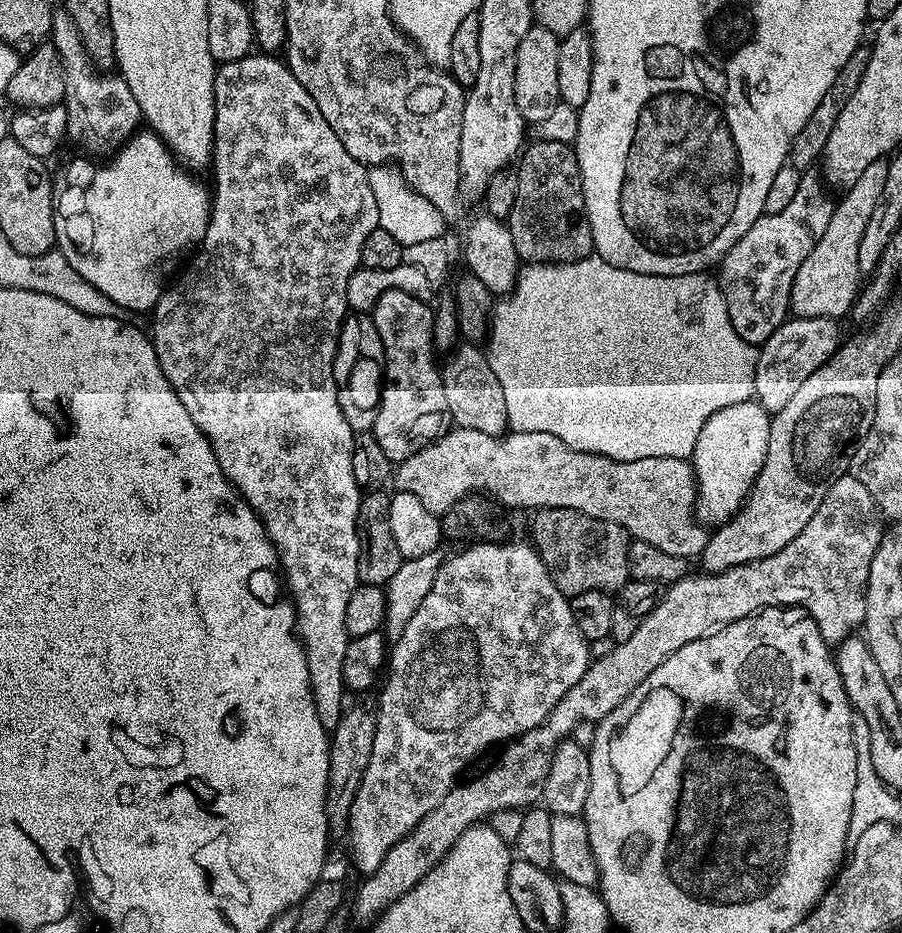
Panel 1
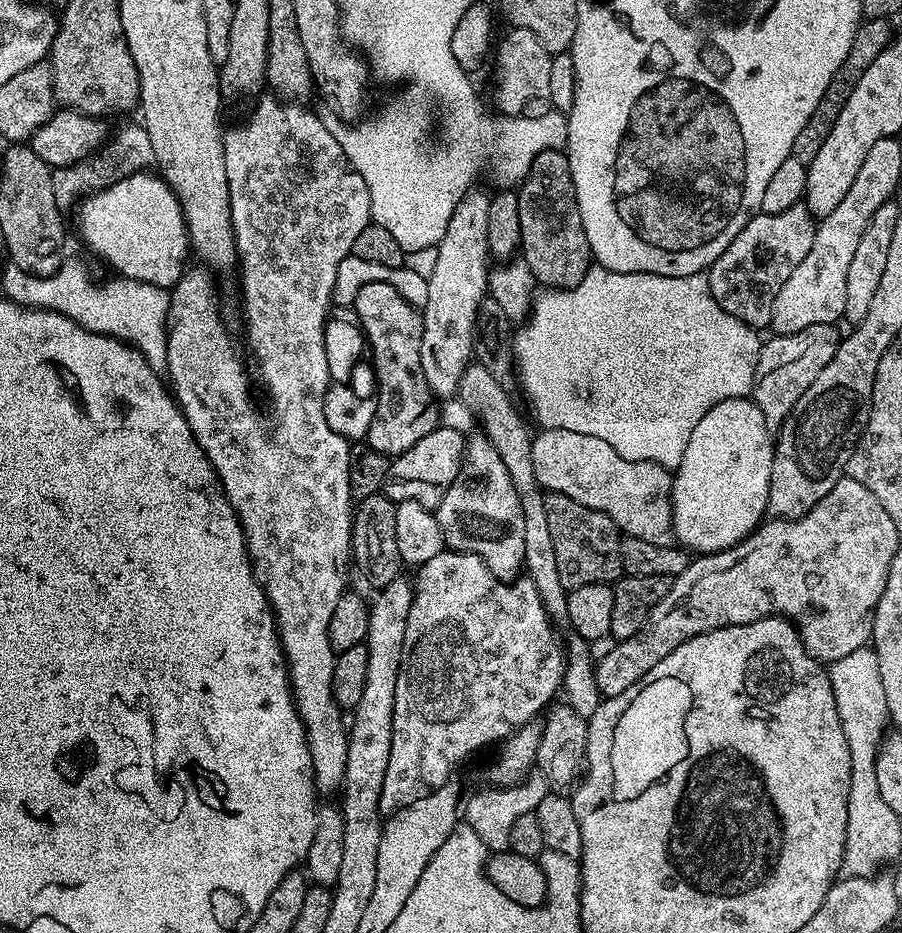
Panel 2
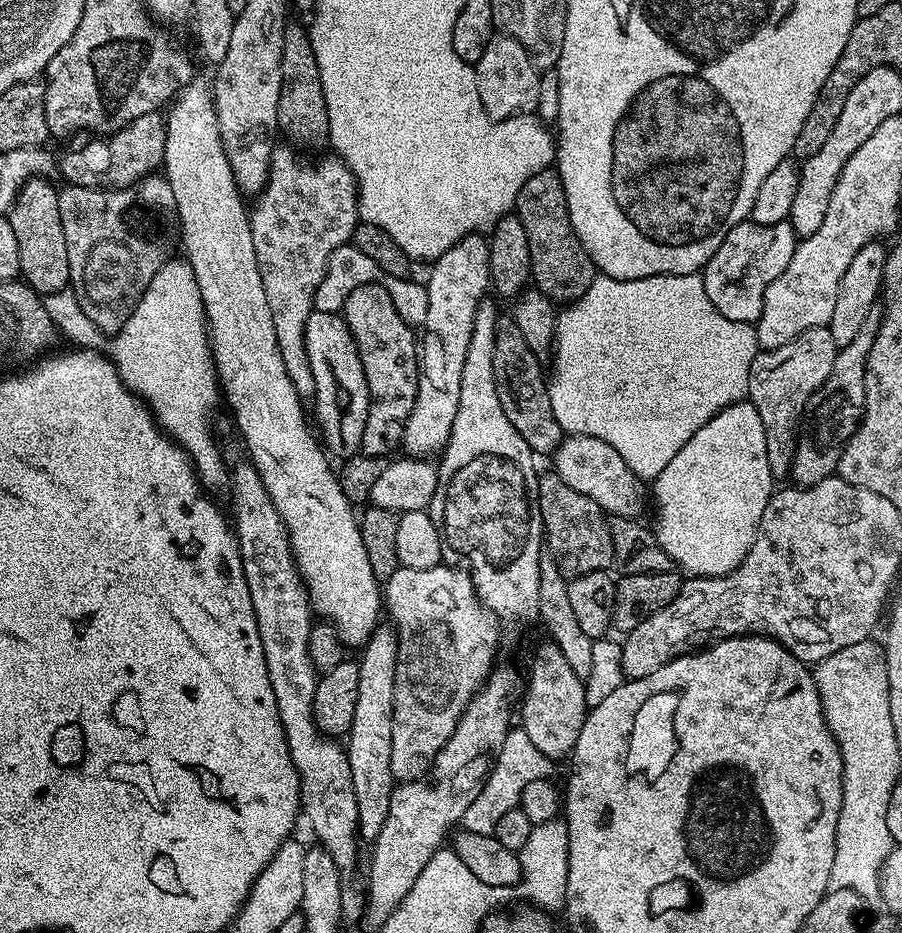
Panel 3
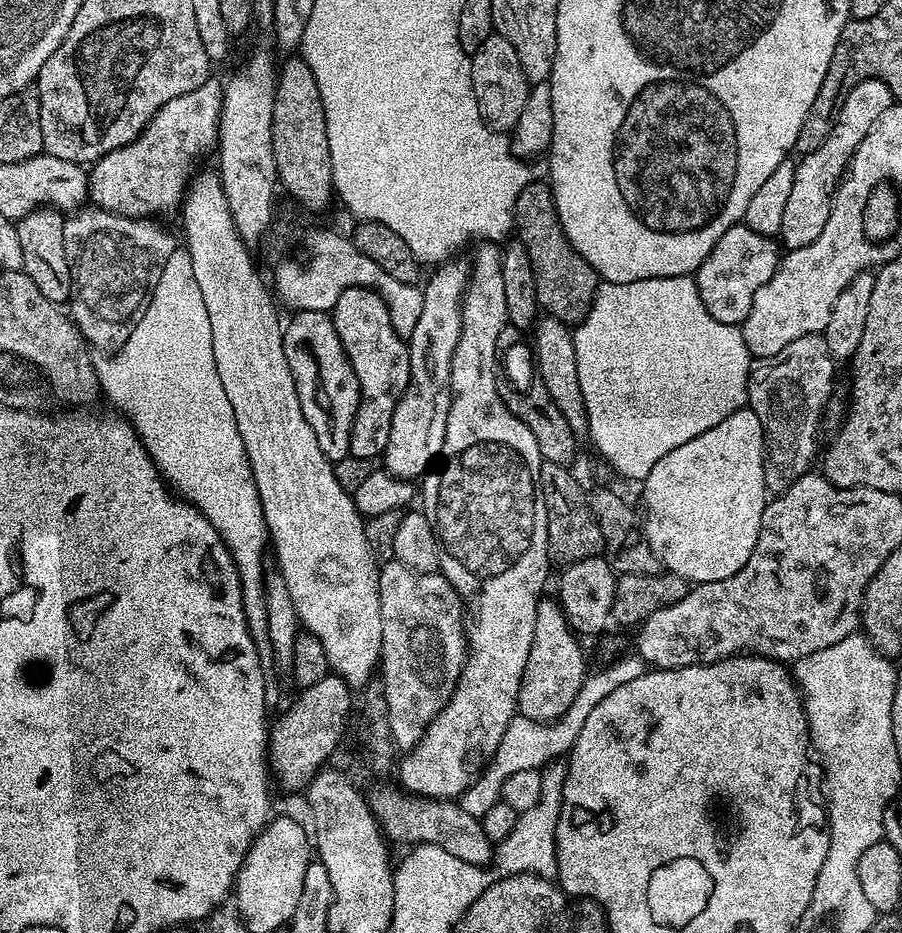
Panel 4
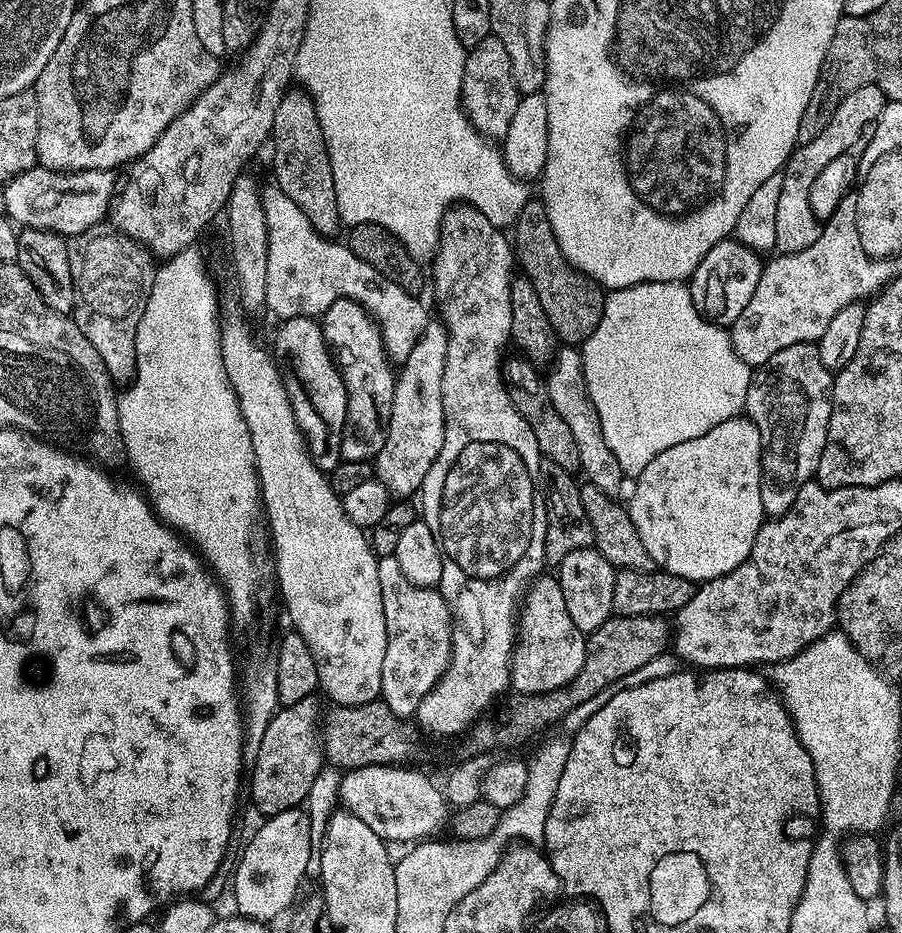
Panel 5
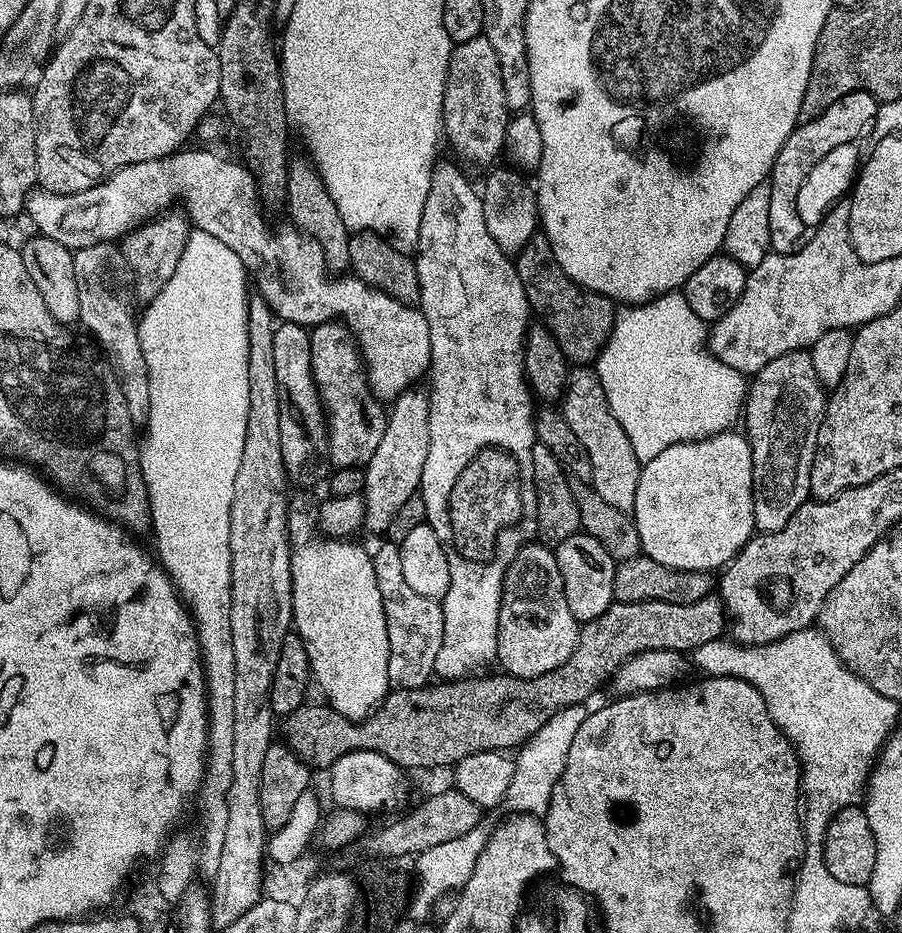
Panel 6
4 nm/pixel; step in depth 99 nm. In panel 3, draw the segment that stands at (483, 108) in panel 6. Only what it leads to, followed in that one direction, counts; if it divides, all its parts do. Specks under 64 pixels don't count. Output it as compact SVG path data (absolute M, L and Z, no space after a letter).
M503 34L493 35L492 41L482 50L482 58L475 64L476 85L482 98L482 106L492 120L508 120L521 115L527 106L535 105L540 89L541 73L534 66L521 44Z

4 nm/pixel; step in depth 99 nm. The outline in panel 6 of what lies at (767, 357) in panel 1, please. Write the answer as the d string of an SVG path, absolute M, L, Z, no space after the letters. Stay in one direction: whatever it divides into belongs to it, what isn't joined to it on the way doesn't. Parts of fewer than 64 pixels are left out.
M795 351L774 358L751 377L742 413L743 431L752 451L752 493L756 532L782 530L790 518L810 499L810 466L818 442L818 430L824 422L826 389L814 374L814 362L807 351Z

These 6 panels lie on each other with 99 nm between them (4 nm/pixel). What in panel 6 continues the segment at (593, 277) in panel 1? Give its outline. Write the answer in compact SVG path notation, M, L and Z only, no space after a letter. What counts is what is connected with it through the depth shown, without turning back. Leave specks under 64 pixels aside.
M664 292L660 296L655 296L652 300L647 300L644 304L630 304L621 307L617 311L616 325L612 328L610 338L604 343L603 350L600 351L600 355L594 361L594 371L602 382L602 390L606 394L606 402L610 406L614 418L618 418L622 430L626 430L626 438L630 438L630 446L634 446L634 454L641 462L650 458L658 458L658 454L662 454L662 450L666 450L666 446L674 446L691 440L704 440L707 436L729 431L735 425L732 423L735 420L737 423L741 419L744 401L748 394L745 373L726 366L726 362L722 362L717 356L712 355L707 347L700 345L699 348L694 337L680 336L679 330L676 329L676 300L678 304L676 292Z

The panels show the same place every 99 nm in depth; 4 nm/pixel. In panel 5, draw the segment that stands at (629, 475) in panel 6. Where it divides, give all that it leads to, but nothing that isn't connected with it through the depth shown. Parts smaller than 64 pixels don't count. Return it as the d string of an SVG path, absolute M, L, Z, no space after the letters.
M564 346L556 353L556 359L547 373L546 383L550 402L554 402L554 410L562 414L566 426L574 433L574 442L578 442L578 454L580 466L587 483L598 486L598 490L609 494L616 494L620 483L626 480L622 466L618 466L618 458L614 458L614 450L606 446L606 438L602 434L600 419L596 413L596 407L588 398L588 387L584 381L584 358L575 347Z

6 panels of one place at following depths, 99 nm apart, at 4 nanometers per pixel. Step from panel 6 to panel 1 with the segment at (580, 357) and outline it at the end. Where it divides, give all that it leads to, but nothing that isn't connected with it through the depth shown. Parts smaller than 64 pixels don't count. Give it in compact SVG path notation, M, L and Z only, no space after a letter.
M533 139L523 149L519 164L520 168L515 169L518 194L514 198L514 210L510 210L506 223L510 230L510 238L514 238L514 250L520 255L521 261L528 264L573 264L593 255L592 227L588 221L582 174L575 147L553 140Z

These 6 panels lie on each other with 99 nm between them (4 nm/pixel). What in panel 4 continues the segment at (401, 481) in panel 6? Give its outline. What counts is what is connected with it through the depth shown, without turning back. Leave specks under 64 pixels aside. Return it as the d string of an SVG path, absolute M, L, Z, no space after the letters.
M449 259L431 271L432 276L422 288L421 317L408 337L411 378L394 410L390 442L386 442L382 457L383 467L399 480L423 477L439 457L446 438L446 418L452 405L453 352L461 336L461 306L471 276L471 263L460 259Z

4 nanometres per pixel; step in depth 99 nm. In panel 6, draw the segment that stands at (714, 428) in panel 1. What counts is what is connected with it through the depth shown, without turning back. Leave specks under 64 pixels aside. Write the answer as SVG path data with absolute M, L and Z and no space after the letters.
M729 430L707 436L704 440L691 440L674 446L666 446L666 450L662 450L662 454L658 454L658 458L643 461L640 477L638 478L638 490L634 494L634 506L630 513L632 519L636 521L636 529L638 530L643 555L650 557L654 562L662 562L662 566L670 566L678 570L712 572L713 570L723 569L728 565L744 549L746 541L752 539L756 532L754 494L752 493L752 451L748 445L747 435L737 432L736 430Z

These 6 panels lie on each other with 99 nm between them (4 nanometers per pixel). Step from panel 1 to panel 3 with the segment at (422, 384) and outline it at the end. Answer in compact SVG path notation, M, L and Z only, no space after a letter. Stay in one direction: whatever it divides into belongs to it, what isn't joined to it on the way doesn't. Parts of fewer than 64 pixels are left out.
M381 284L355 285L343 300L342 315L356 343L356 353L368 383L368 413L360 452L365 456L387 457L392 454L388 452L401 447L404 423L418 394L418 336L413 325L400 317L390 294Z

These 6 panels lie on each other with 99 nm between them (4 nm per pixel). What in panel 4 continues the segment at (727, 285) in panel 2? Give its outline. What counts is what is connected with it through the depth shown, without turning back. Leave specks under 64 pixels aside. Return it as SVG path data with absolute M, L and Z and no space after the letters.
M743 222L726 230L700 269L694 273L698 294L706 310L718 318L718 322L743 325L744 319L750 314L750 306L754 306L754 294L758 294L758 290L770 282L781 259L781 245L773 237L758 234Z

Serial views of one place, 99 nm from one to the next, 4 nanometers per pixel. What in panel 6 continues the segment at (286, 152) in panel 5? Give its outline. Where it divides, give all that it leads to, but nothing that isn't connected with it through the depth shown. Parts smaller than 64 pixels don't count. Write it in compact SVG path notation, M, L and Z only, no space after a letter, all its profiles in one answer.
M293 159L288 166L288 208L287 219L293 228L310 237L322 250L324 266L329 273L344 274L350 268L350 230L342 222L342 214L338 214L338 206L334 206L334 198L322 182L320 172L311 159Z

